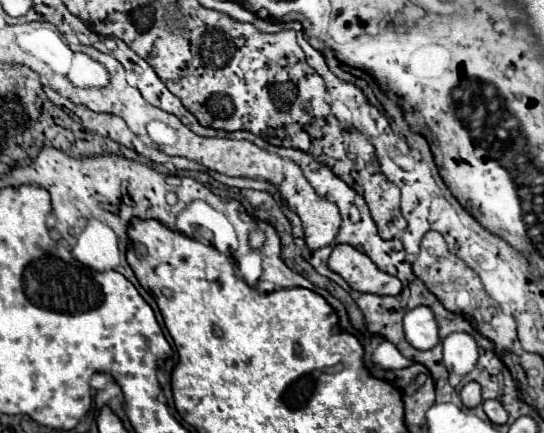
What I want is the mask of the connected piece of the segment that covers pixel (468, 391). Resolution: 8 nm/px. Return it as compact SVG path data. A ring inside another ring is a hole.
M469 381L463 389L461 389L461 401L465 407L477 407L483 403L483 397L481 397L481 385L477 381Z

